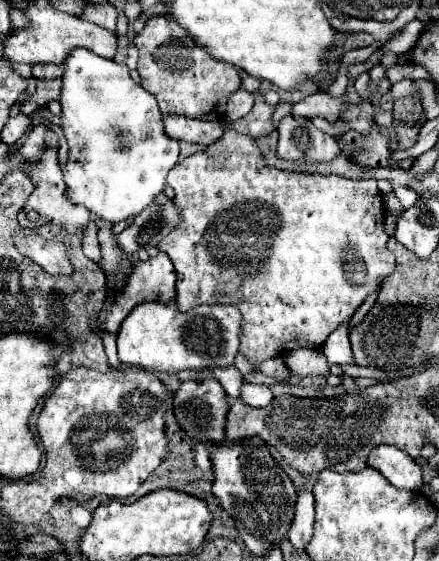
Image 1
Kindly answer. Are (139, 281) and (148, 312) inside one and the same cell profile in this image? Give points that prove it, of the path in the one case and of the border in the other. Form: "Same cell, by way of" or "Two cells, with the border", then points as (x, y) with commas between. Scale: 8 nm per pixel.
Two cells, with the border (117, 334), (124, 319), (138, 305), (147, 302), (174, 303)

